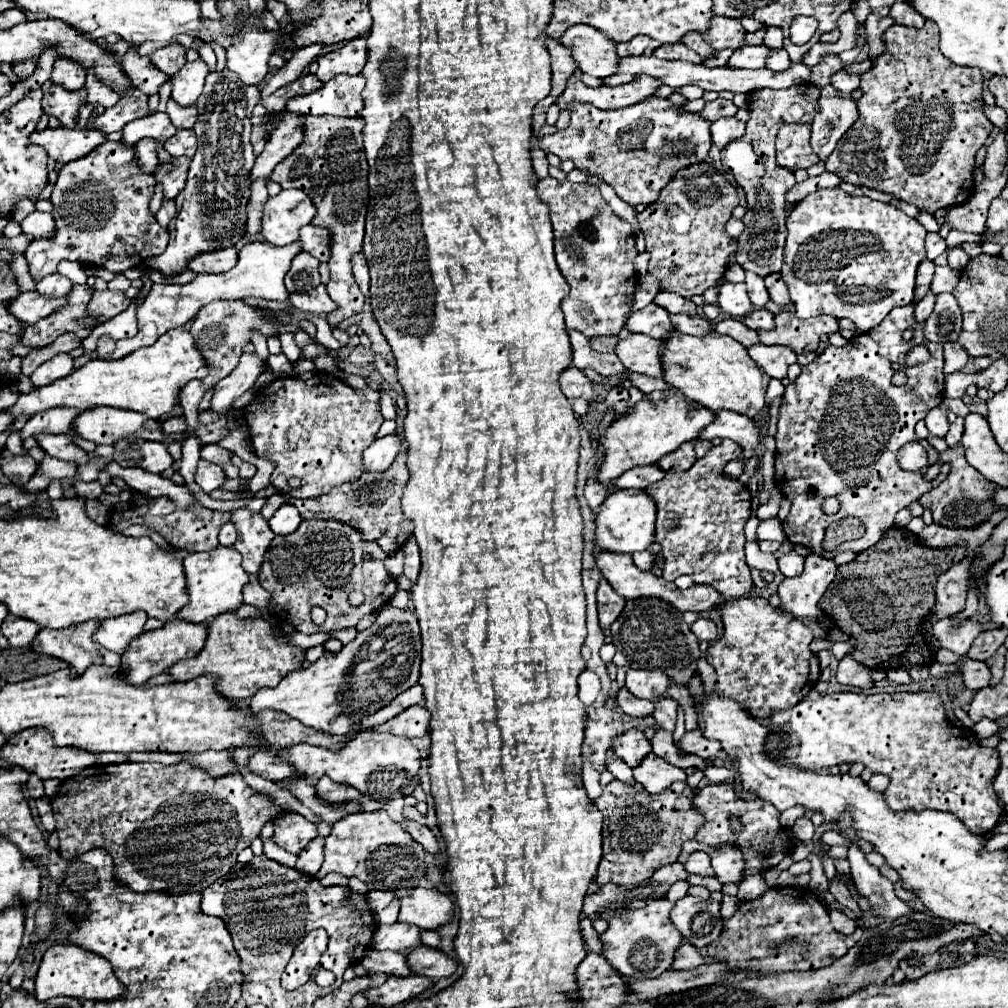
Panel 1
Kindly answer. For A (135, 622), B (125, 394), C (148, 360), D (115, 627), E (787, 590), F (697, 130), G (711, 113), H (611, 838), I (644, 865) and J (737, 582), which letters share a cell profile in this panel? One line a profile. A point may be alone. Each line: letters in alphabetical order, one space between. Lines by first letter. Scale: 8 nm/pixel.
A D
B C
E
F
G
H I
J

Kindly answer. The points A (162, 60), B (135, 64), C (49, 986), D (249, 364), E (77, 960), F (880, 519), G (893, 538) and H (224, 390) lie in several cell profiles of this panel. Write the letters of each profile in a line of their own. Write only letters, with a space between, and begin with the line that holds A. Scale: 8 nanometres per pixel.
A
B
C E
D H
F
G

